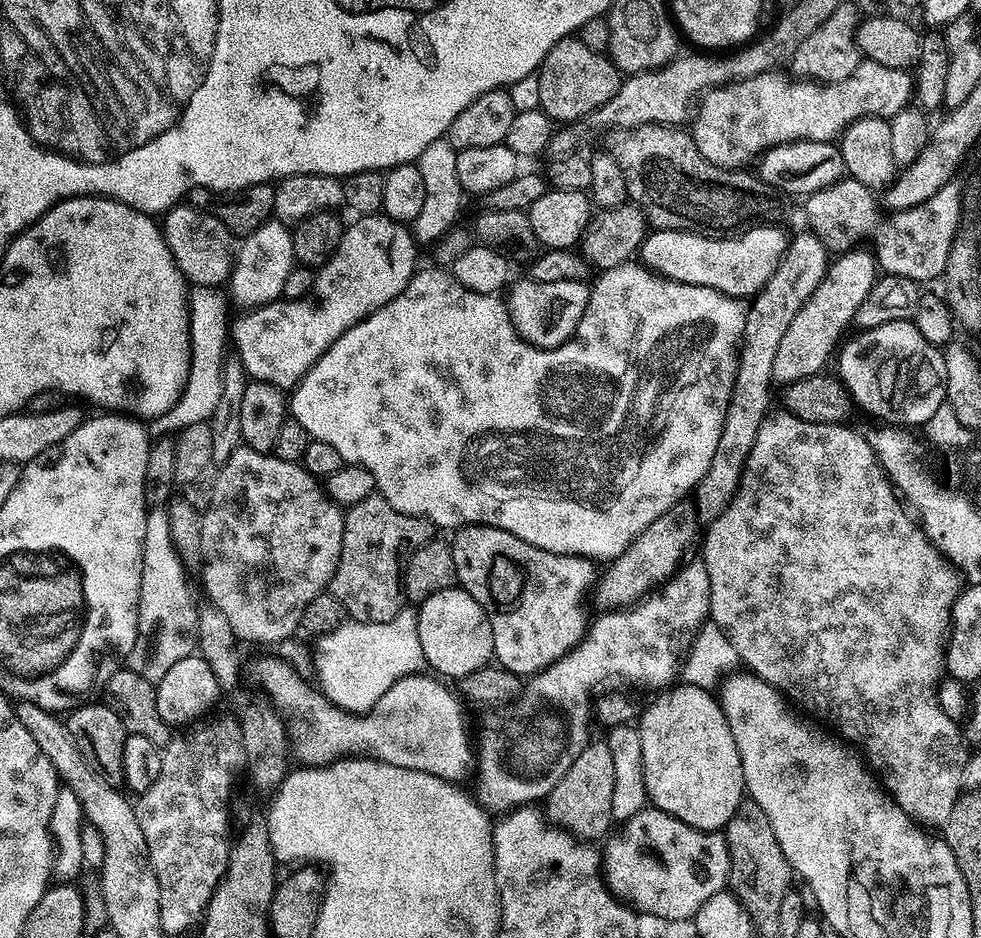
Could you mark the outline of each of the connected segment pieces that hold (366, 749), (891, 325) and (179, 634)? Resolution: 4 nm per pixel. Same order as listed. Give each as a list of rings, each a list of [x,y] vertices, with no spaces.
[[[273,658],[262,672],[268,698],[286,721],[291,751],[295,759],[296,756],[300,759],[297,761],[319,766],[355,754],[367,754],[390,766],[464,782],[460,780],[466,779],[468,771],[474,768],[474,740],[472,744],[468,737],[461,697],[455,691],[452,693],[443,679],[424,675],[403,676],[378,698],[371,710],[355,714],[329,703],[317,687],[299,676],[285,660]]]
[[[903,320],[902,322],[886,322],[886,326],[874,326],[873,328],[866,328],[855,333],[857,336],[851,340],[851,338],[843,341],[842,347],[838,352],[838,360],[840,356],[840,372],[838,371],[838,379],[841,384],[848,391],[848,395],[851,396],[853,405],[857,409],[860,408],[864,412],[869,412],[872,416],[877,416],[877,421],[883,422],[888,426],[909,426],[908,424],[916,424],[916,426],[922,426],[926,423],[927,419],[934,414],[934,410],[938,406],[942,406],[947,394],[947,386],[945,384],[946,366],[944,365],[944,353],[937,345],[926,342],[926,338],[922,338],[922,334],[917,330],[915,323],[911,320]]]
[[[149,507],[146,518],[146,538],[142,546],[142,586],[138,602],[138,634],[134,638],[134,650],[130,650],[126,667],[142,678],[159,682],[182,658],[197,651],[198,624],[200,608],[196,596],[192,593],[192,584],[188,581],[189,569],[185,560],[176,549],[170,532],[168,508]]]

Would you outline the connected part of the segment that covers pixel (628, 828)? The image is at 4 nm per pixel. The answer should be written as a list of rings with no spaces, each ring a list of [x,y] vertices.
[[[645,806],[641,812],[634,814],[634,818],[623,821],[619,828],[620,832],[613,831],[607,837],[608,845],[602,848],[604,879],[617,896],[627,898],[641,913],[649,912],[660,920],[691,921],[702,902],[706,902],[706,898],[714,898],[714,894],[729,887],[728,871],[732,867],[723,831],[703,832],[691,828],[686,826],[686,822],[666,814],[655,806]]]

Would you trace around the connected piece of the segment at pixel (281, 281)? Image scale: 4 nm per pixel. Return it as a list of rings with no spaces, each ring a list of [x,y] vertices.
[[[275,218],[268,220],[254,234],[243,237],[234,252],[234,263],[230,285],[232,296],[244,306],[271,304],[284,295],[286,278],[290,278],[293,268],[297,267],[292,241],[292,228]]]

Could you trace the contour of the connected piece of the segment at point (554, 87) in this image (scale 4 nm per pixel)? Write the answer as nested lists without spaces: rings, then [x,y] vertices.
[[[575,35],[559,40],[548,51],[535,75],[538,78],[539,109],[546,113],[553,122],[583,121],[591,112],[598,110],[606,102],[610,102],[610,98],[614,98],[614,94],[620,89],[622,83],[622,73],[611,59],[603,52],[588,49],[586,42],[582,42]]]

